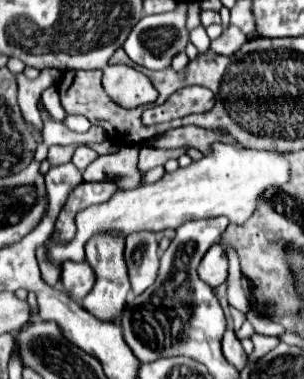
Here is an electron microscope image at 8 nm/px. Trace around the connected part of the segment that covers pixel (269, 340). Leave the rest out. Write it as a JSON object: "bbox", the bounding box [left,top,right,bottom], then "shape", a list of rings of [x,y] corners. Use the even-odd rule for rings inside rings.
{"bbox":[247,333,279,363],"shape":[[[257,333],[251,335],[251,341],[253,341],[255,347],[253,347],[253,353],[249,355],[247,363],[253,363],[253,361],[261,359],[265,353],[269,353],[269,351],[279,343],[277,337],[265,337],[265,335],[257,335]]]}

